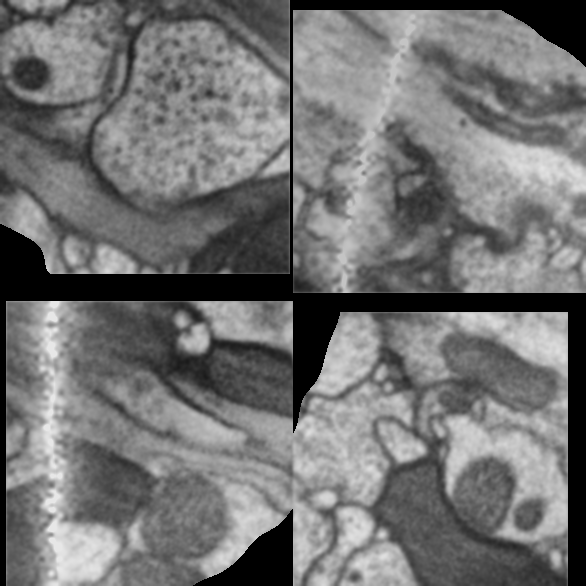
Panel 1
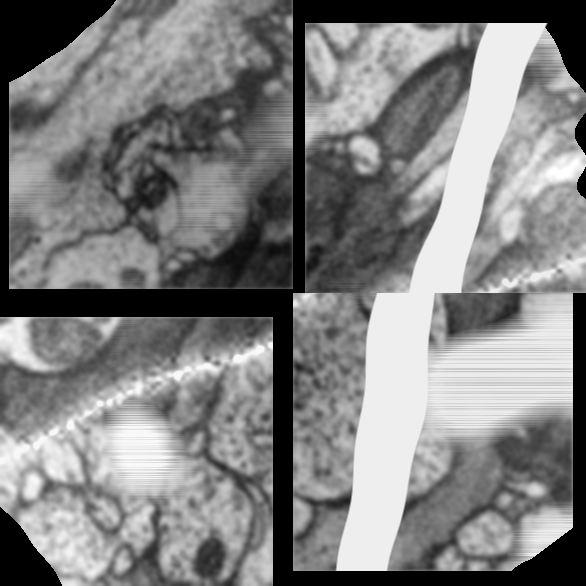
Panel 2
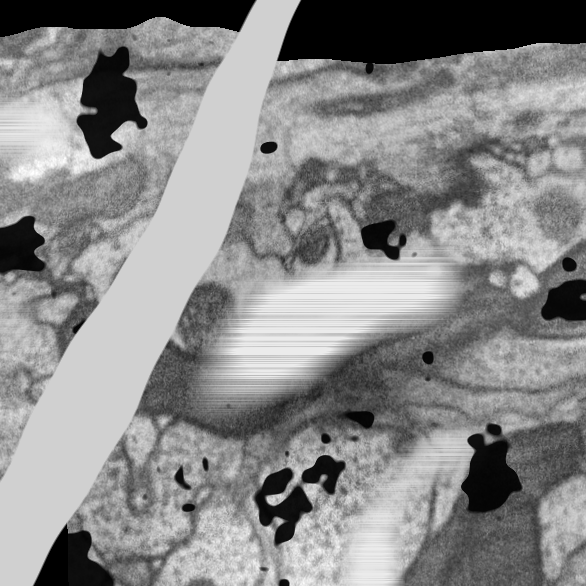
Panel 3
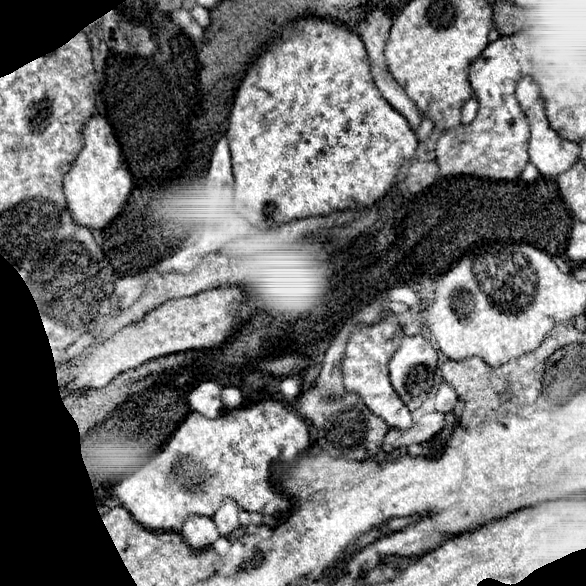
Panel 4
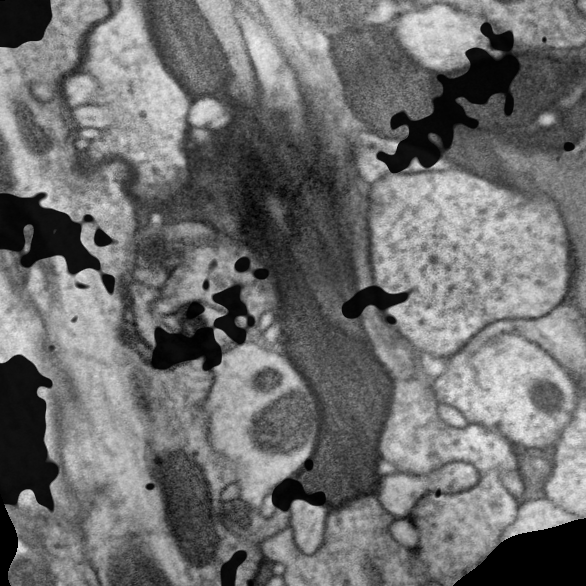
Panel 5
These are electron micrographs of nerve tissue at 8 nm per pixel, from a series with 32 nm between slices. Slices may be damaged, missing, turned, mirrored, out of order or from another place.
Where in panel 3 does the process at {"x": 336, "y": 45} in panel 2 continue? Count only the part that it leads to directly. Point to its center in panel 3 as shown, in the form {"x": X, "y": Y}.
{"x": 569, "y": 158}

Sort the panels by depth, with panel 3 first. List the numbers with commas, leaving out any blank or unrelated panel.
3, 4, 1, 5, 2

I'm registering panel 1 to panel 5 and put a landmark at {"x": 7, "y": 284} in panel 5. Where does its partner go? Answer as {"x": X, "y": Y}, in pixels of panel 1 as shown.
{"x": 509, "y": 81}

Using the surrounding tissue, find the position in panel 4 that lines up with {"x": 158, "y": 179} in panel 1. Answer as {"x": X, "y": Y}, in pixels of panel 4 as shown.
{"x": 279, "y": 60}

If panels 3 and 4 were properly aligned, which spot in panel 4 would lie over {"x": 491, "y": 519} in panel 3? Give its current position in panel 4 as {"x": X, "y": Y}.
{"x": 171, "y": 162}

